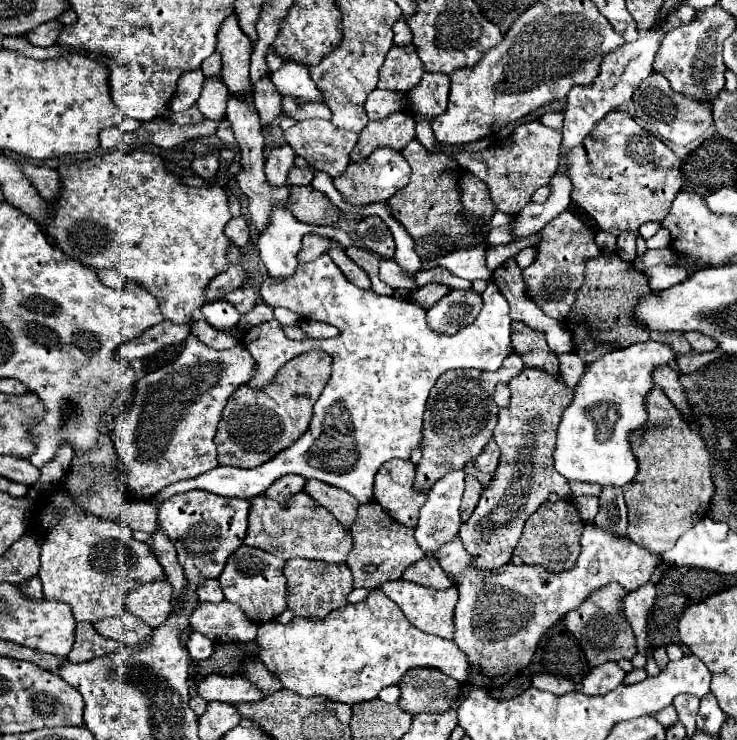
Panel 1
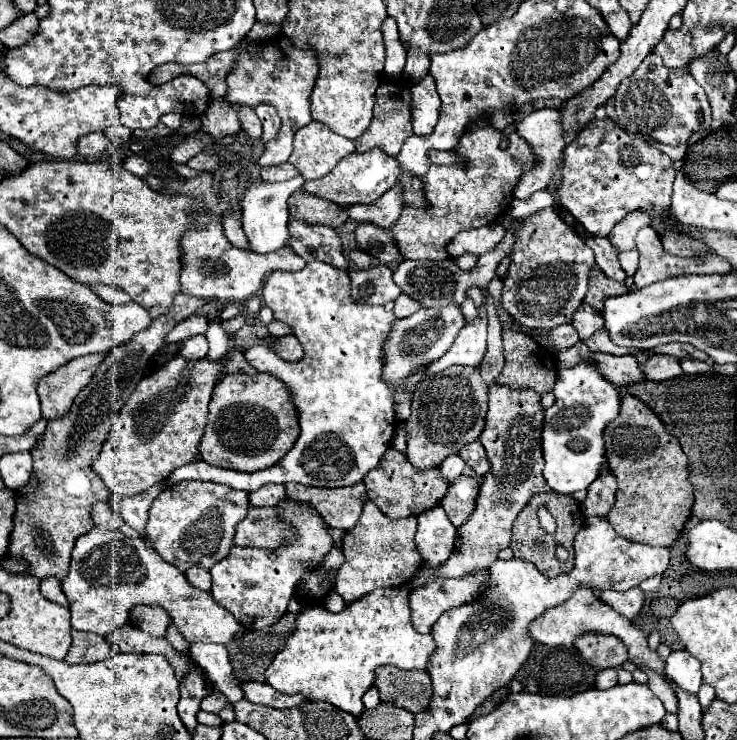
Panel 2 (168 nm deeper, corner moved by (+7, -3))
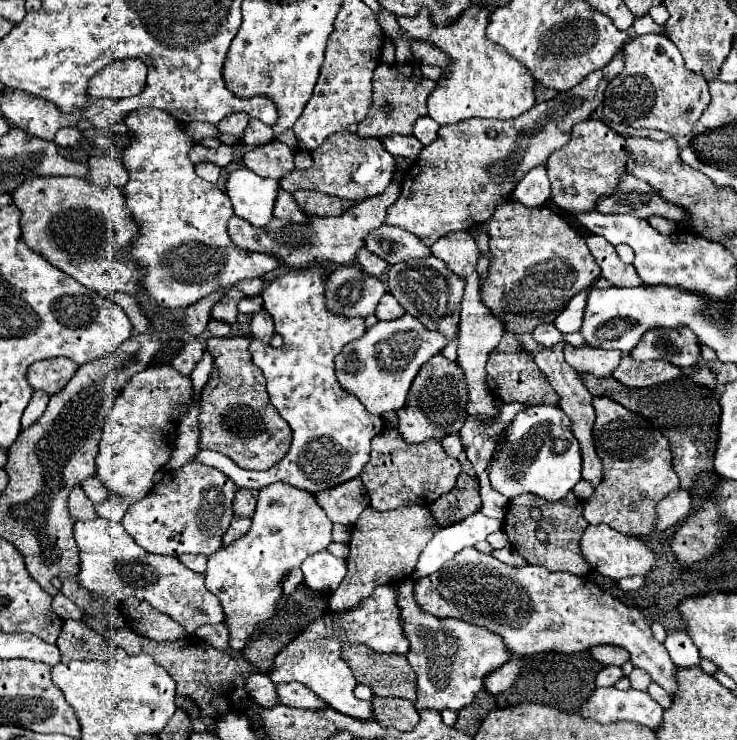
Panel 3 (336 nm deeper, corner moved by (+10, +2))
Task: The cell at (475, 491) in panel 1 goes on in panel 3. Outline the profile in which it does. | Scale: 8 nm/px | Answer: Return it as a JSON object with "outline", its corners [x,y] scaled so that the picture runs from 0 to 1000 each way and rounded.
{"outline":[[[627,639],[621,645],[619,658],[611,666],[594,672],[583,682],[583,691],[586,691],[594,712],[611,712],[611,709],[638,699],[640,693],[646,693],[651,685],[649,661],[651,661],[649,647]]]}

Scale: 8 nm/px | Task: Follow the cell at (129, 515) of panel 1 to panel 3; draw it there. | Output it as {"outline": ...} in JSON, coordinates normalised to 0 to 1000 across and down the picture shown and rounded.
{"outline":[[[100,658],[95,664],[92,691],[95,691],[98,701],[128,701],[128,699],[133,699],[133,693],[128,693],[125,677],[114,669],[114,664],[109,658]]]}

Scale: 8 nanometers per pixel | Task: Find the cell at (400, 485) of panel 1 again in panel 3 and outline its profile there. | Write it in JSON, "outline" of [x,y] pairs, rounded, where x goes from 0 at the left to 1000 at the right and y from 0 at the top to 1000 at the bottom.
{"outline":[[[521,580],[505,593],[502,623],[488,645],[505,674],[502,682],[510,691],[529,691],[556,682],[586,682],[586,677],[592,677],[597,669],[616,661],[624,639],[627,631],[621,620],[608,618],[592,593],[556,601],[537,580]]]}

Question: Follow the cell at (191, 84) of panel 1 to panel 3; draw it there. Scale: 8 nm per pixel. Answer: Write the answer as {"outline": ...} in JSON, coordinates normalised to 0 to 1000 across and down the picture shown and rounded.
{"outline":[[[193,145],[174,153],[168,166],[176,180],[176,196],[163,209],[163,218],[174,231],[168,266],[171,280],[187,301],[187,320],[176,328],[176,345],[195,366],[195,372],[190,374],[190,385],[198,391],[201,401],[212,407],[214,415],[250,418],[296,391],[318,388],[318,382],[326,377],[355,374],[364,366],[385,361],[377,347],[336,342],[315,328],[308,312],[309,296],[318,291],[312,269],[301,255],[296,255],[293,247],[282,247],[263,234],[263,223],[255,215],[255,204],[263,191],[255,182],[252,169],[247,169],[231,153],[209,145]]]}

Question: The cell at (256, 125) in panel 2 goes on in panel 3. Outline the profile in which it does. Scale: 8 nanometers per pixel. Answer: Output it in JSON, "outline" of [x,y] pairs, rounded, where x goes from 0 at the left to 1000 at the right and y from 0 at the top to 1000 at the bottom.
{"outline":[[[339,161],[336,172],[334,172],[334,180],[331,180],[331,185],[328,185],[328,191],[331,191],[334,196],[342,196],[342,199],[361,196],[361,193],[366,193],[369,188],[372,188],[369,172],[358,169],[358,166],[350,164],[350,161]]]}

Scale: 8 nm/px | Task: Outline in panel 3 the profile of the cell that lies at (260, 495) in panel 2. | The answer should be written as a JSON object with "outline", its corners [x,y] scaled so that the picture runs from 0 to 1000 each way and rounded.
{"outline":[[[323,661],[320,672],[315,677],[315,688],[320,699],[342,699],[345,688],[347,688],[347,674],[350,674],[350,664],[345,661]]]}

